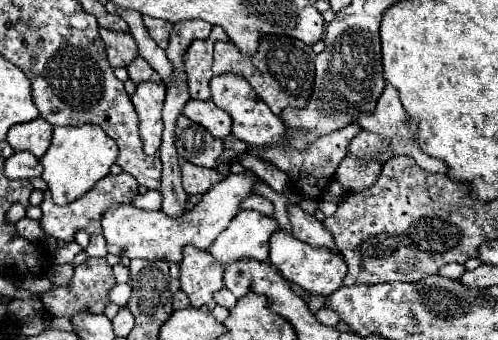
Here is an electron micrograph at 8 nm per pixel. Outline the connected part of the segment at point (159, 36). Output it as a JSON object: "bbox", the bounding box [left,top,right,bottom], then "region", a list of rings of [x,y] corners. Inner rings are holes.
{"bbox":[143,16,173,48],"region":[[[143,16],[143,22],[145,22],[145,28],[149,30],[151,38],[153,38],[161,48],[167,48],[167,44],[169,44],[169,34],[171,34],[173,24],[159,18],[151,18],[151,16]]]}

